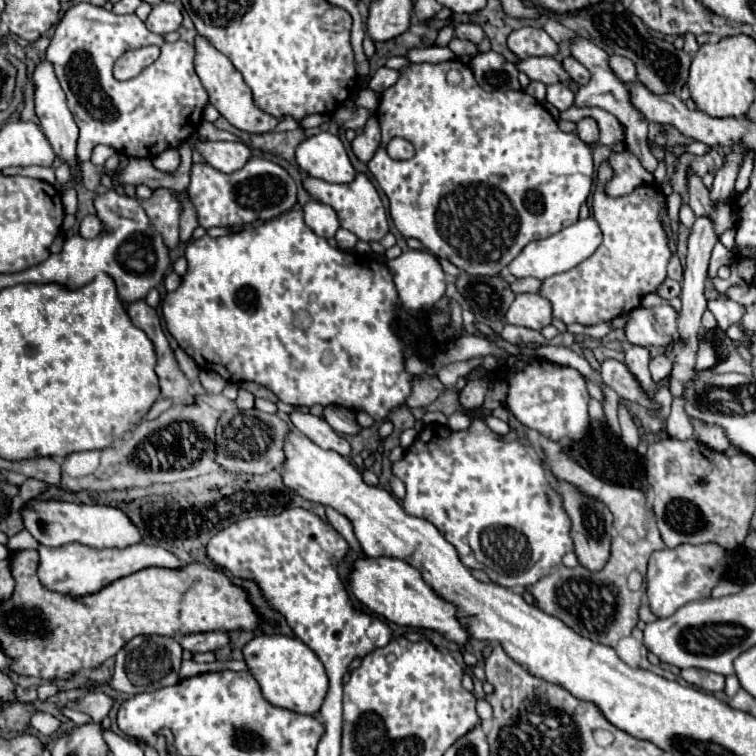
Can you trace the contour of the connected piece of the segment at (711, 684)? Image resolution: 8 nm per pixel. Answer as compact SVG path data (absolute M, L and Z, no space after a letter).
M684 668L680 670L680 678L686 680L692 686L698 686L706 692L718 692L724 690L724 676L708 672L708 670L700 670L700 668Z

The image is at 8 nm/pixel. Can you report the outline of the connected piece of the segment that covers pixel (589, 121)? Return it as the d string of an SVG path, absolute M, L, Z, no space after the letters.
M584 118L584 120L580 120L576 126L578 126L576 134L580 136L582 142L590 144L590 142L596 142L596 140L598 140L600 130L598 130L598 124L596 124L594 118Z

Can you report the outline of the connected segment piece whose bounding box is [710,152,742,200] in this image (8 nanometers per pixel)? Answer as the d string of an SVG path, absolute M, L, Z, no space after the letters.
M732 152L726 158L724 166L718 170L718 174L714 178L714 186L710 190L712 200L728 200L730 192L734 190L734 182L736 182L736 176L738 176L740 162L742 162L742 154L740 152Z

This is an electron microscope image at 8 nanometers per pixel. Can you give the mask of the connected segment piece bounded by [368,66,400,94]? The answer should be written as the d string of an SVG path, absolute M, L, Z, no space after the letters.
M382 66L382 68L378 68L378 72L372 76L372 80L368 82L368 88L370 90L374 90L376 94L382 94L386 88L390 88L390 86L394 86L394 82L398 80L398 70L390 70L390 68L386 68L386 66Z

